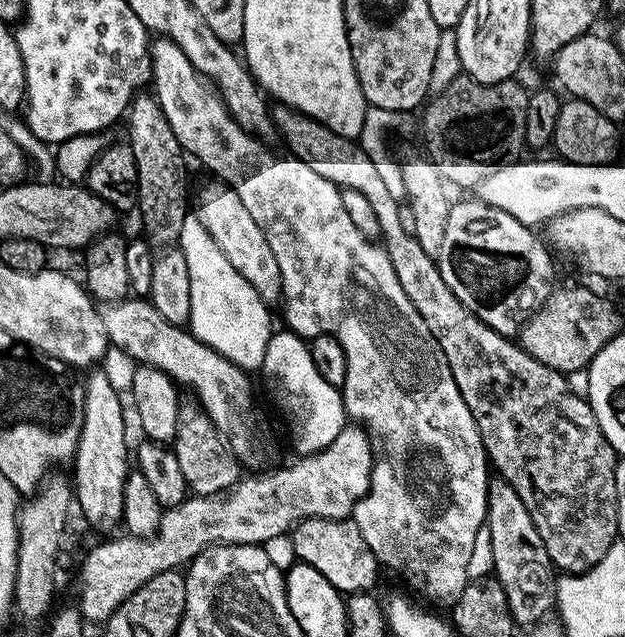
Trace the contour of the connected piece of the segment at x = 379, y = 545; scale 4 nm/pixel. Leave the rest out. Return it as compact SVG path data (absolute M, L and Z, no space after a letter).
M158 38L150 45L150 70L152 73L152 92L156 97L158 105L164 110L164 118L168 118L168 126L172 126L172 134L180 142L183 153L195 156L204 167L210 171L222 183L227 184L236 194L240 194L240 202L244 202L244 207L248 209L248 214L252 214L252 219L256 221L256 226L264 230L264 238L268 238L268 246L272 246L272 254L276 254L276 262L280 265L280 278L282 279L282 298L280 301L282 312L286 315L285 327L297 336L303 338L313 338L316 336L334 336L340 346L344 346L344 358L348 358L348 374L344 378L341 386L342 401L346 407L347 417L351 421L357 422L365 428L366 435L370 437L373 447L377 449L370 488L356 502L354 515L352 517L354 525L364 534L364 542L368 542L368 550L377 558L379 565L383 569L391 568L394 572L399 572L420 595L426 600L431 600L434 604L446 604L452 606L464 594L466 585L471 578L468 574L468 562L471 560L472 550L475 549L476 534L479 533L482 525L486 523L486 486L488 475L488 461L486 451L480 438L480 430L476 430L476 422L464 406L464 398L460 398L460 390L456 390L456 382L452 378L452 370L448 370L448 358L444 358L444 350L432 338L432 330L428 330L428 325L424 318L408 302L408 294L400 287L400 278L396 278L396 270L392 270L392 262L388 262L388 254L381 243L364 238L360 230L356 230L356 225L348 218L348 213L344 211L344 202L340 202L340 189L337 184L328 182L328 178L320 178L316 170L304 166L304 162L291 158L289 155L281 154L277 156L274 152L269 152L265 148L263 141L255 136L253 132L247 132L232 118L230 111L226 109L226 104L222 96L218 93L217 87L205 76L201 76L188 62L184 50L176 46L176 42L165 38Z

